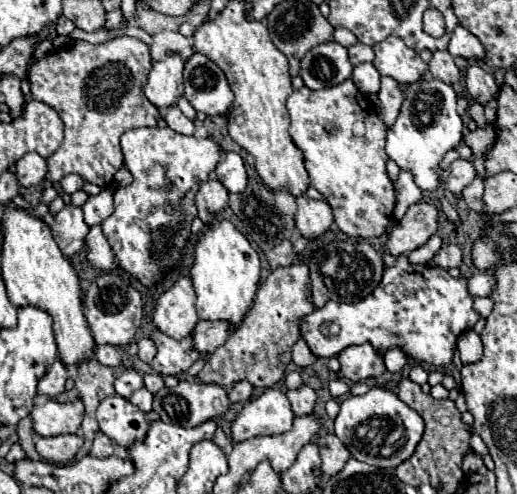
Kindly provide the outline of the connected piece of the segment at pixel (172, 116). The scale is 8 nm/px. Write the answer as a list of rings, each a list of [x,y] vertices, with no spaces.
[[[170,106],[170,108],[166,110],[166,118],[164,118],[164,120],[168,122],[168,126],[170,126],[172,130],[176,130],[176,132],[180,132],[180,134],[194,134],[194,124],[192,124],[192,120],[188,120],[188,118],[180,112],[178,106]]]

